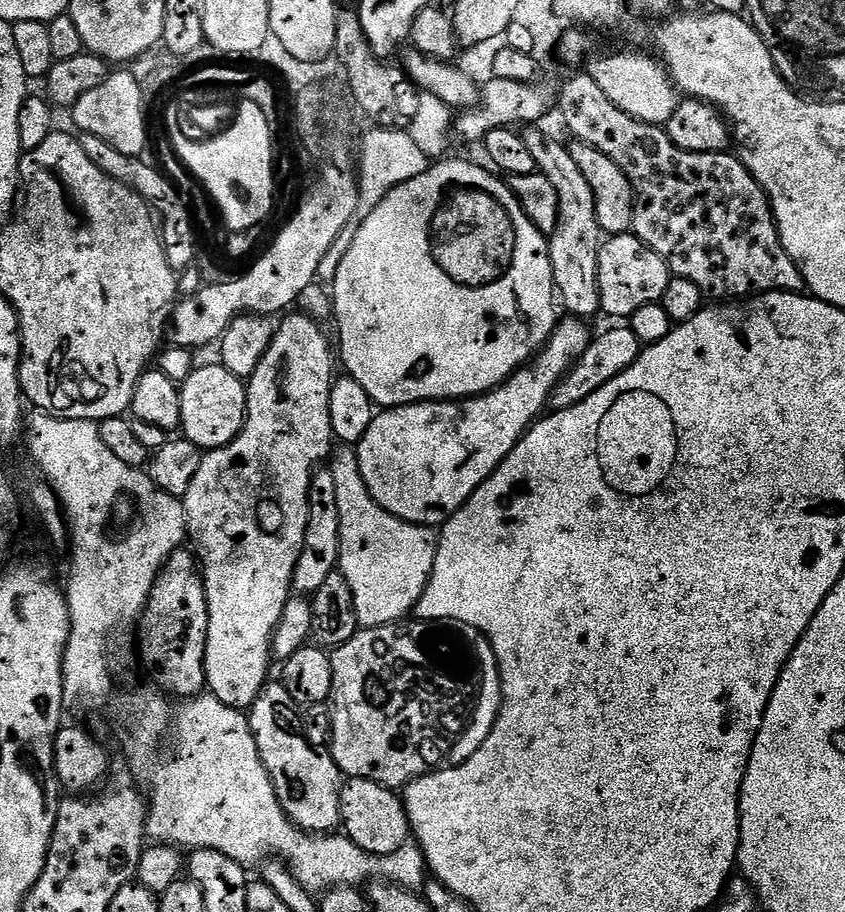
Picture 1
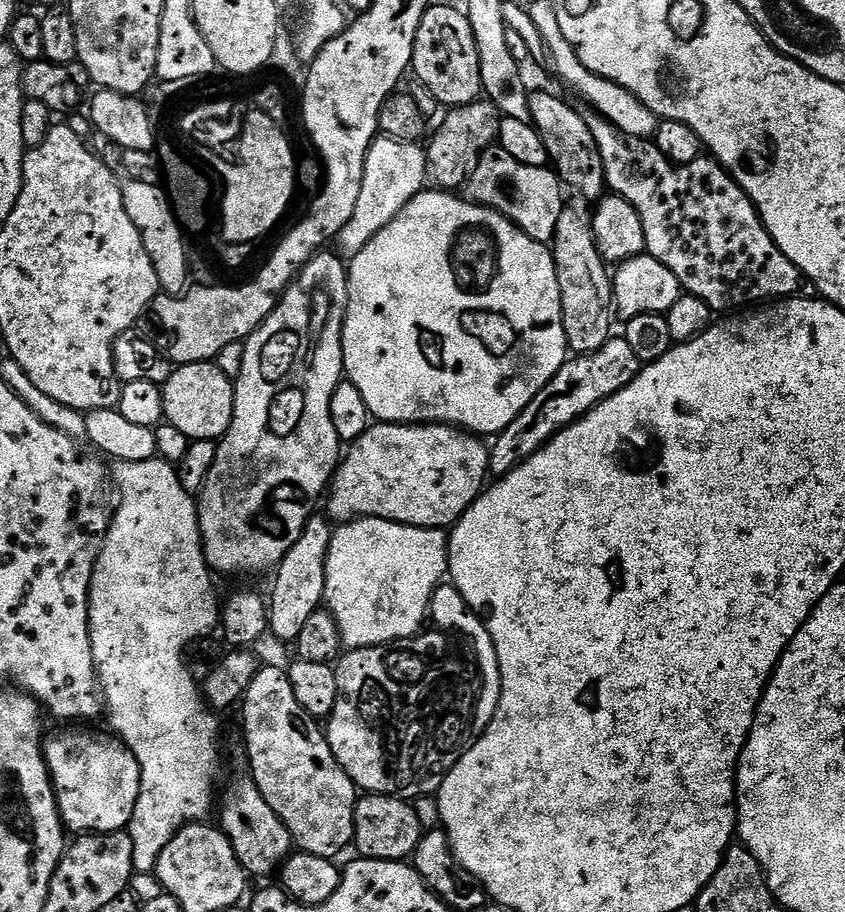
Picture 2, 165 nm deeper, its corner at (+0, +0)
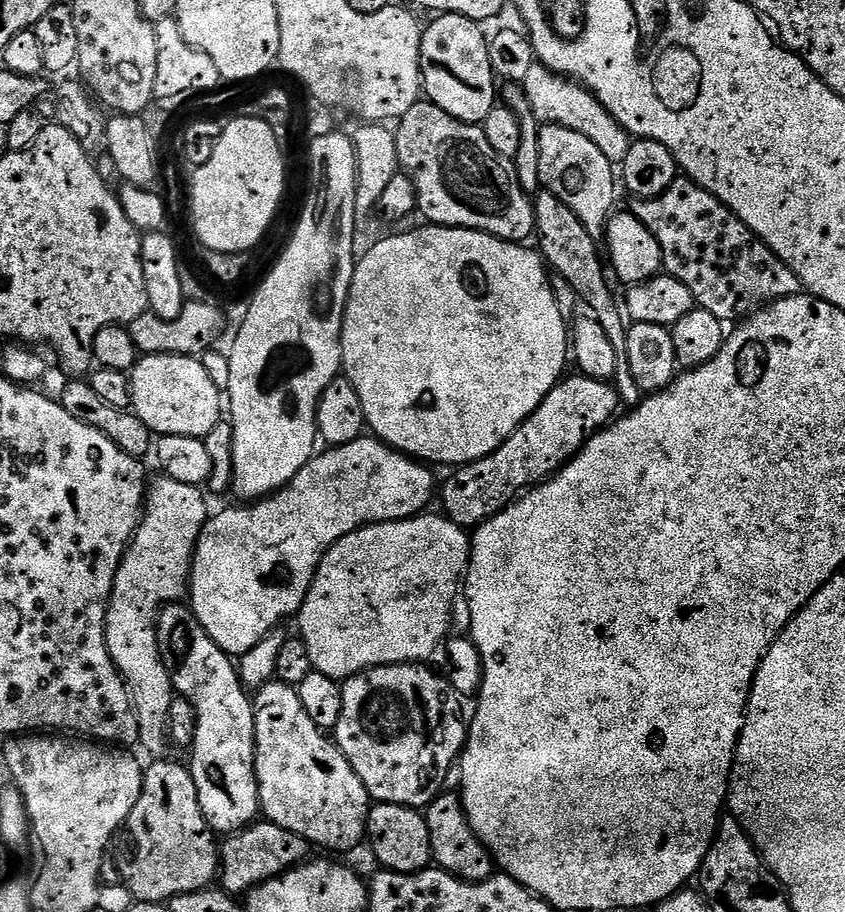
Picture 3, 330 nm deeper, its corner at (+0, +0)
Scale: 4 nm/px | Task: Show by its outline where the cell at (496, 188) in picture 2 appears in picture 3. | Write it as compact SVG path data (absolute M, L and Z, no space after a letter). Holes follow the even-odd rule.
M421 102L410 106L410 110L406 110L406 114L401 116L395 125L394 131L396 133L396 149L398 150L398 158L400 159L399 167L412 177L412 181L414 181L416 186L416 203L419 215L424 215L428 219L425 221L429 225L446 228L473 228L479 232L489 232L490 235L496 236L499 240L510 240L513 242L527 241L527 236L531 237L535 233L536 222L533 197L529 193L524 192L522 186L519 184L519 176L516 173L515 163L509 157L498 154L498 150L494 150L494 146L490 146L483 127L456 120L450 114L446 114L446 110L442 110L436 104Z

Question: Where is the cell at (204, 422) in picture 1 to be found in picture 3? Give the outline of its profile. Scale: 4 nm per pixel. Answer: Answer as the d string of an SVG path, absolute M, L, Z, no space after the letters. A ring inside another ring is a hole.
M141 355L133 365L131 411L142 418L157 437L182 434L207 438L210 430L221 423L222 388L212 381L204 362L195 356Z

